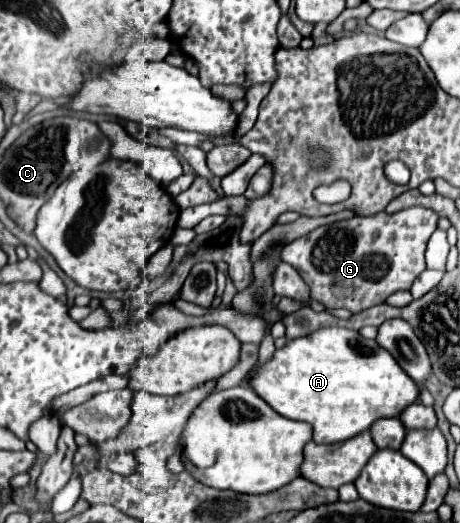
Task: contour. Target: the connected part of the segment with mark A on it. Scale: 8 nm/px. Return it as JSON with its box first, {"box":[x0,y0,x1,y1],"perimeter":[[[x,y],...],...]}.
{"box":[248,327,418,443],"perimeter":[[[322,327],[306,337],[288,341],[282,349],[276,349],[272,359],[262,363],[248,379],[248,387],[258,393],[278,415],[312,425],[314,443],[338,443],[346,441],[366,429],[376,419],[398,417],[410,403],[418,401],[418,385],[400,369],[400,365],[382,349],[376,341],[364,339],[358,331],[342,327]]]}

